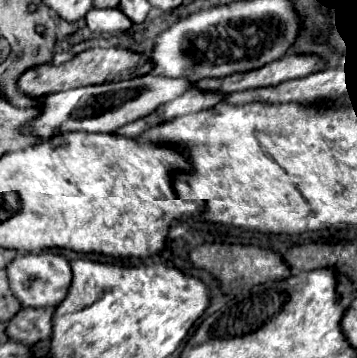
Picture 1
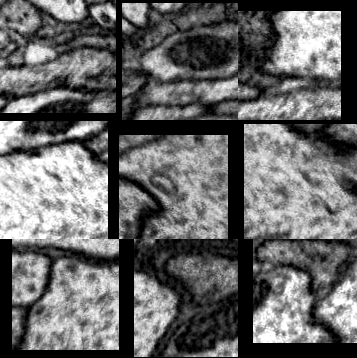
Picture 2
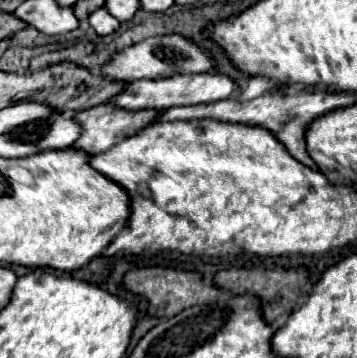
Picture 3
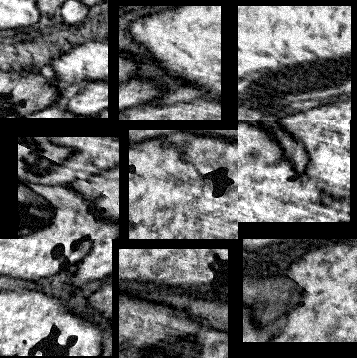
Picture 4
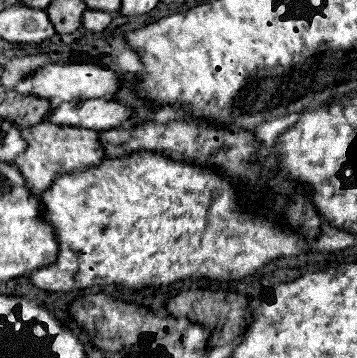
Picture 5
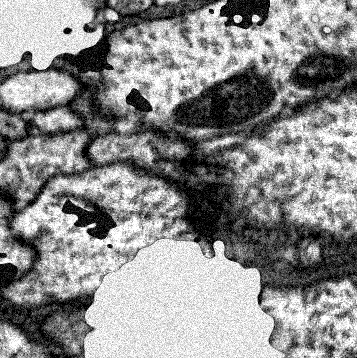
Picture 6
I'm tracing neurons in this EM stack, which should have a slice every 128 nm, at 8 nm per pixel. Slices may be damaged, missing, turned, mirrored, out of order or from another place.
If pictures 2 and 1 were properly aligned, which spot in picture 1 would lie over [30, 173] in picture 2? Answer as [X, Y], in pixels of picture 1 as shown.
[27, 172]

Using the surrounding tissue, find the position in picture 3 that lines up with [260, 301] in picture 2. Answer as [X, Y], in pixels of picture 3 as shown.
[245, 316]

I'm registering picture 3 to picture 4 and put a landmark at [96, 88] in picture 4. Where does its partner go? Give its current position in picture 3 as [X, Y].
[119, 96]

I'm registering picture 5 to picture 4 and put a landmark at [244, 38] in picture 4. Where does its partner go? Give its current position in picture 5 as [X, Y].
[265, 36]

